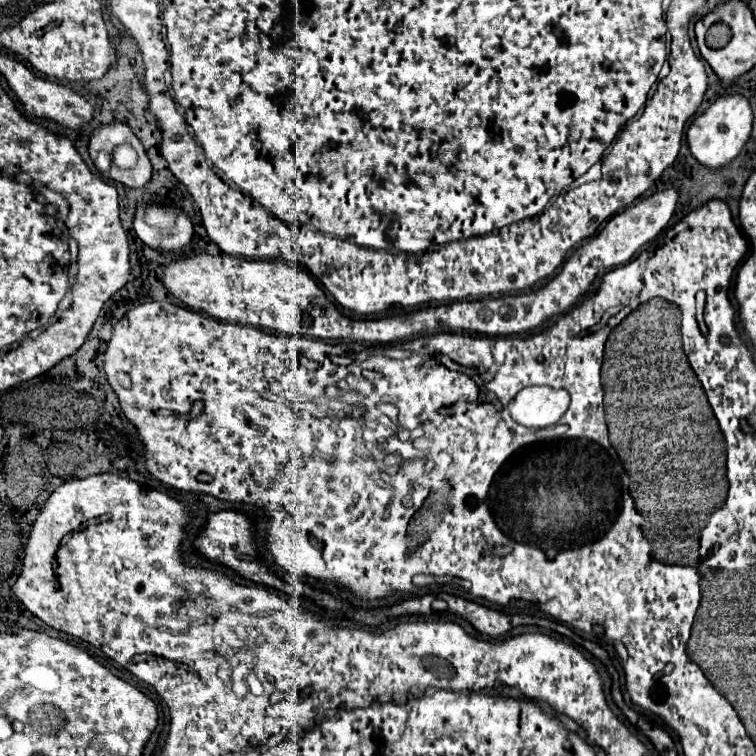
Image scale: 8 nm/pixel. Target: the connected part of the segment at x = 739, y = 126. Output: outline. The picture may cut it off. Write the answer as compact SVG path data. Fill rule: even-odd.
M730 93L730 95L720 95L716 97L708 109L698 115L690 129L688 129L688 145L692 155L706 167L710 169L718 169L728 165L746 145L750 131L752 131L752 109L750 109L750 101L740 95L740 93Z

